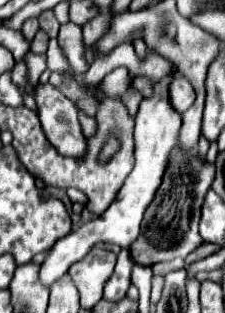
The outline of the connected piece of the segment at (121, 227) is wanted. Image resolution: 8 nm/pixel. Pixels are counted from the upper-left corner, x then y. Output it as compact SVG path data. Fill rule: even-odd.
M165 75L153 85L153 97L147 97L141 101L139 111L135 115L135 167L129 173L125 185L121 187L119 195L111 203L111 207L97 219L81 225L79 229L71 231L67 237L61 237L59 241L53 243L49 249L45 261L39 267L39 279L45 287L51 287L57 279L61 279L67 269L83 259L93 245L101 243L115 243L119 247L129 247L137 235L139 235L139 225L143 219L143 213L147 205L151 203L151 197L155 195L155 189L159 187L159 181L163 177L163 169L167 167L167 157L171 149L177 143L179 129L181 129L181 115L171 107L167 89L173 81L173 75Z

